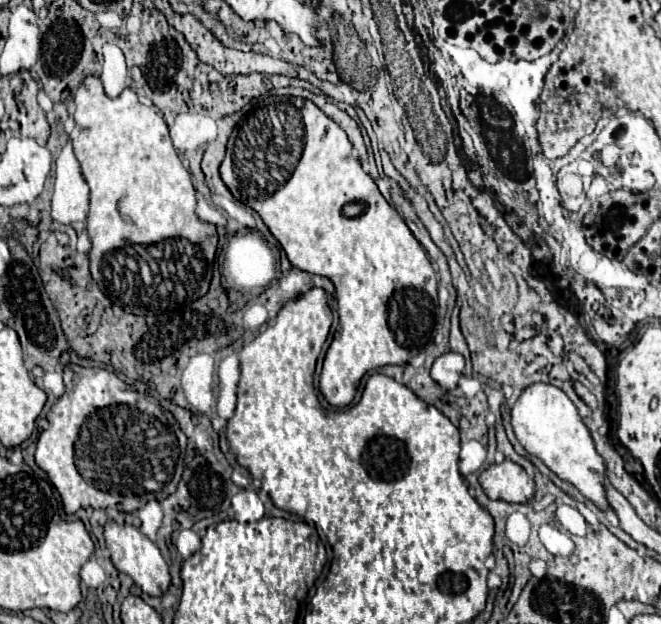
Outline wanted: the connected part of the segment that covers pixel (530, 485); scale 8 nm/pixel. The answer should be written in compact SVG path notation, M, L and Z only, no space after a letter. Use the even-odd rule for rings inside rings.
M504 460L502 464L492 464L480 474L480 486L492 500L504 502L528 502L534 496L534 480L528 478L522 466L512 460Z

